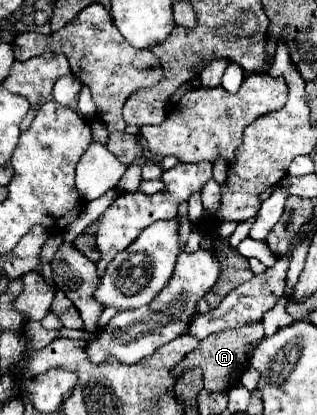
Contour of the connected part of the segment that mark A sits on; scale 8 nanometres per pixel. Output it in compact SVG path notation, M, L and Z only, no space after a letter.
M260 323L254 325L244 325L244 327L236 327L236 329L224 329L220 333L212 333L210 337L206 337L204 341L198 343L198 347L194 351L190 351L186 355L186 359L182 359L174 369L172 375L178 377L184 371L192 369L192 367L200 367L204 371L204 389L206 391L218 391L218 393L228 393L240 379L240 375L248 369L248 343L260 341L264 339L264 329Z

